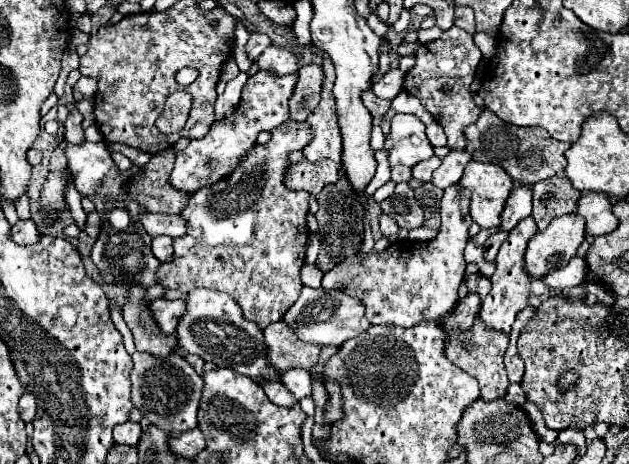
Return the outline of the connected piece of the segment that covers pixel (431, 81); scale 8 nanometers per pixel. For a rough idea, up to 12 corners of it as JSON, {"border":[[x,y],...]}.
{"border":[[451,27],[419,47],[403,89],[443,117],[451,149],[481,109],[469,85],[483,55]]}

